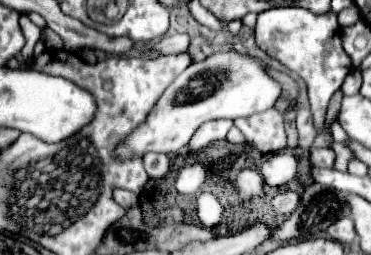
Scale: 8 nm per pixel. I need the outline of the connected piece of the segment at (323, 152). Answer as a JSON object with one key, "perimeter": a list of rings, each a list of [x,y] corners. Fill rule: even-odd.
{"perimeter":[[[310,148],[310,162],[313,167],[318,169],[332,169],[332,165],[335,159],[334,151],[329,149],[316,149]]]}

